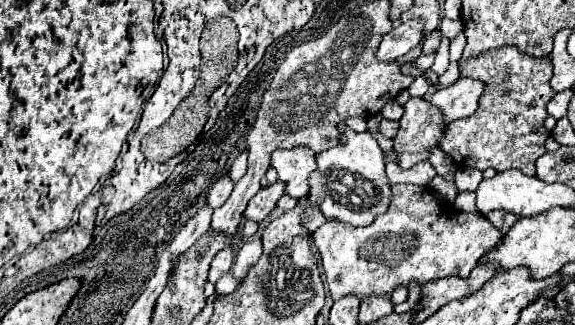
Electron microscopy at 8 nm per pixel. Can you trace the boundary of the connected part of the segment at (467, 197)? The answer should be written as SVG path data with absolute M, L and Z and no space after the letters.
M470 190L458 192L458 198L456 198L454 206L460 206L460 208L466 210L466 212L478 212L478 210L476 210L476 196L474 196L474 192L470 192Z

